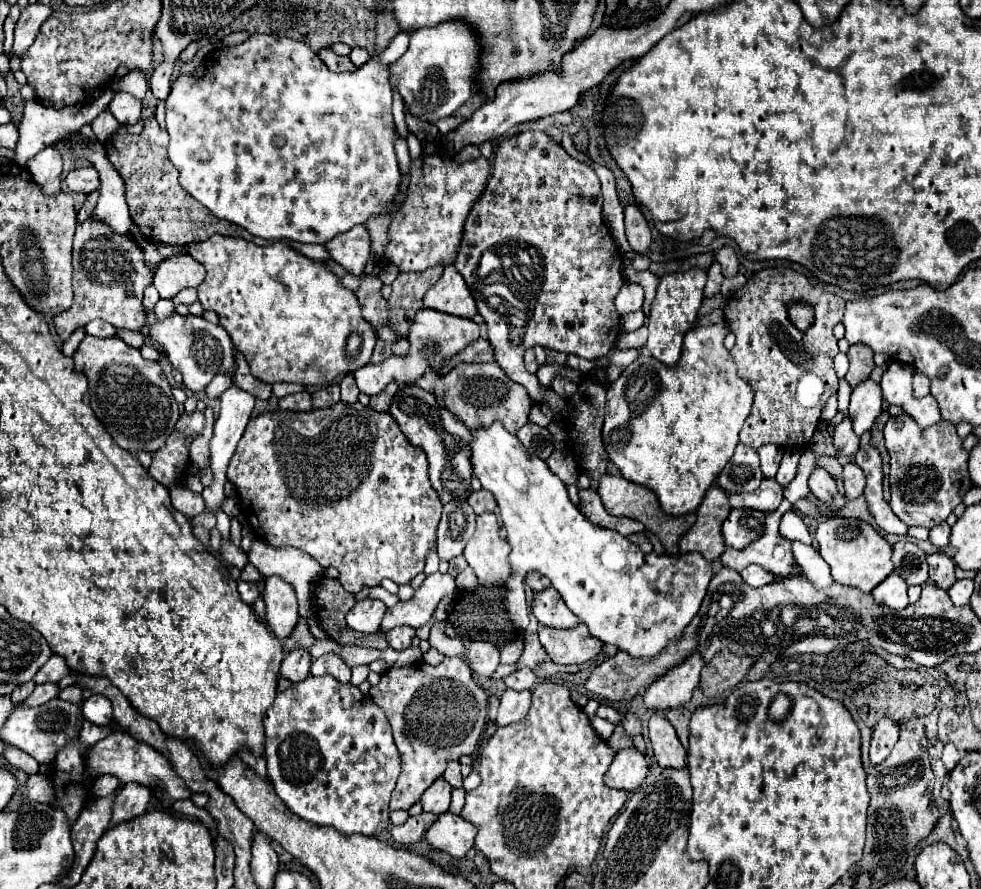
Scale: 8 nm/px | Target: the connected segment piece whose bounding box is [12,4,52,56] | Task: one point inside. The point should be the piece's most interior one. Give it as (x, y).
(31, 19)

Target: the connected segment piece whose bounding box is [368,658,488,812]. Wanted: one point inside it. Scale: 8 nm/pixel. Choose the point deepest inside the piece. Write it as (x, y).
(437, 713)

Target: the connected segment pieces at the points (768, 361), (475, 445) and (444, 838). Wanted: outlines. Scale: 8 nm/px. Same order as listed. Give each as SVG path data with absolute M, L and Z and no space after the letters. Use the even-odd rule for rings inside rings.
M766 268L756 272L728 300L724 316L728 328L736 336L730 358L734 360L740 378L744 378L754 390L750 416L740 432L740 442L744 446L758 450L764 444L776 444L784 450L804 450L810 444L818 428L820 410L838 386L838 376L832 364L838 354L838 342L832 328L842 320L844 304L842 298L826 292L820 284L812 284L806 276L796 274L790 268ZM798 300L816 306L816 322L812 322L808 330L796 330L788 318L786 308ZM804 372L816 374L824 382L824 394L812 408L804 408L796 402L796 384Z
M494 422L488 430L476 430L470 448L474 476L482 482L484 490L494 494L506 528L506 540L512 546L510 576L504 582L504 606L515 628L524 630L529 624L524 581L528 572L538 572L550 578L566 606L580 618L580 622L588 626L590 634L604 644L612 644L618 650L628 652L632 658L654 658L672 642L678 642L682 630L696 616L712 578L710 564L700 554L656 556L650 552L650 556L646 556L636 544L616 530L592 524L580 512L580 508L572 504L566 484L548 468L548 464L536 456L530 456L520 440L500 422Z
M440 814L436 824L426 832L426 840L454 856L454 858L464 858L466 852L474 846L474 838L476 838L476 826L468 820L464 820L462 816L456 816L456 814Z

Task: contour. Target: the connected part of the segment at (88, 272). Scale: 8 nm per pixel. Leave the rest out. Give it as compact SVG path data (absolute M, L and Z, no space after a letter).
M94 218L78 222L72 266L74 304L64 314L54 316L56 334L62 342L78 326L86 326L94 318L102 318L114 328L124 330L140 330L146 324L146 316L142 310L142 292L146 286L152 284L154 270L150 270L144 250L130 234L116 234L106 222Z

